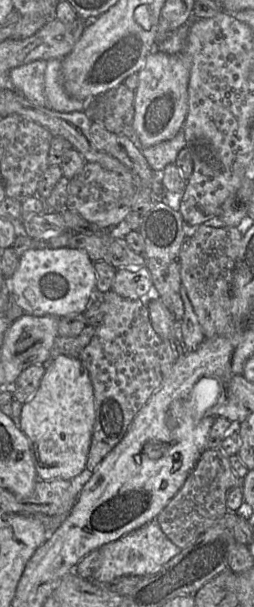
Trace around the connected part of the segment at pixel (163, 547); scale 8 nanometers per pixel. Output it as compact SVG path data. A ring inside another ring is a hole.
M156 519L97 550L101 554L101 563L92 579L100 583L109 583L122 576L153 574L182 551L166 536Z

